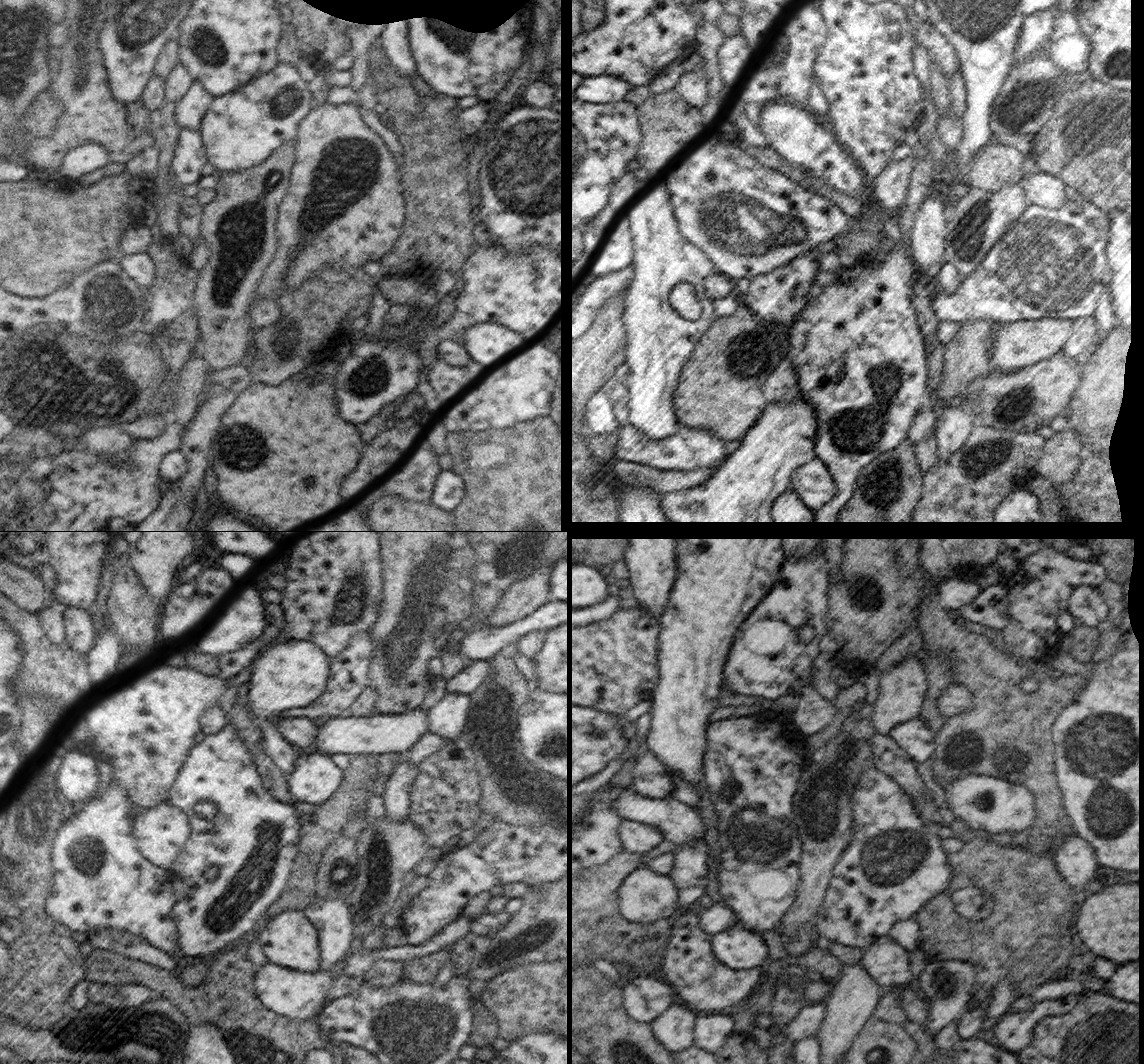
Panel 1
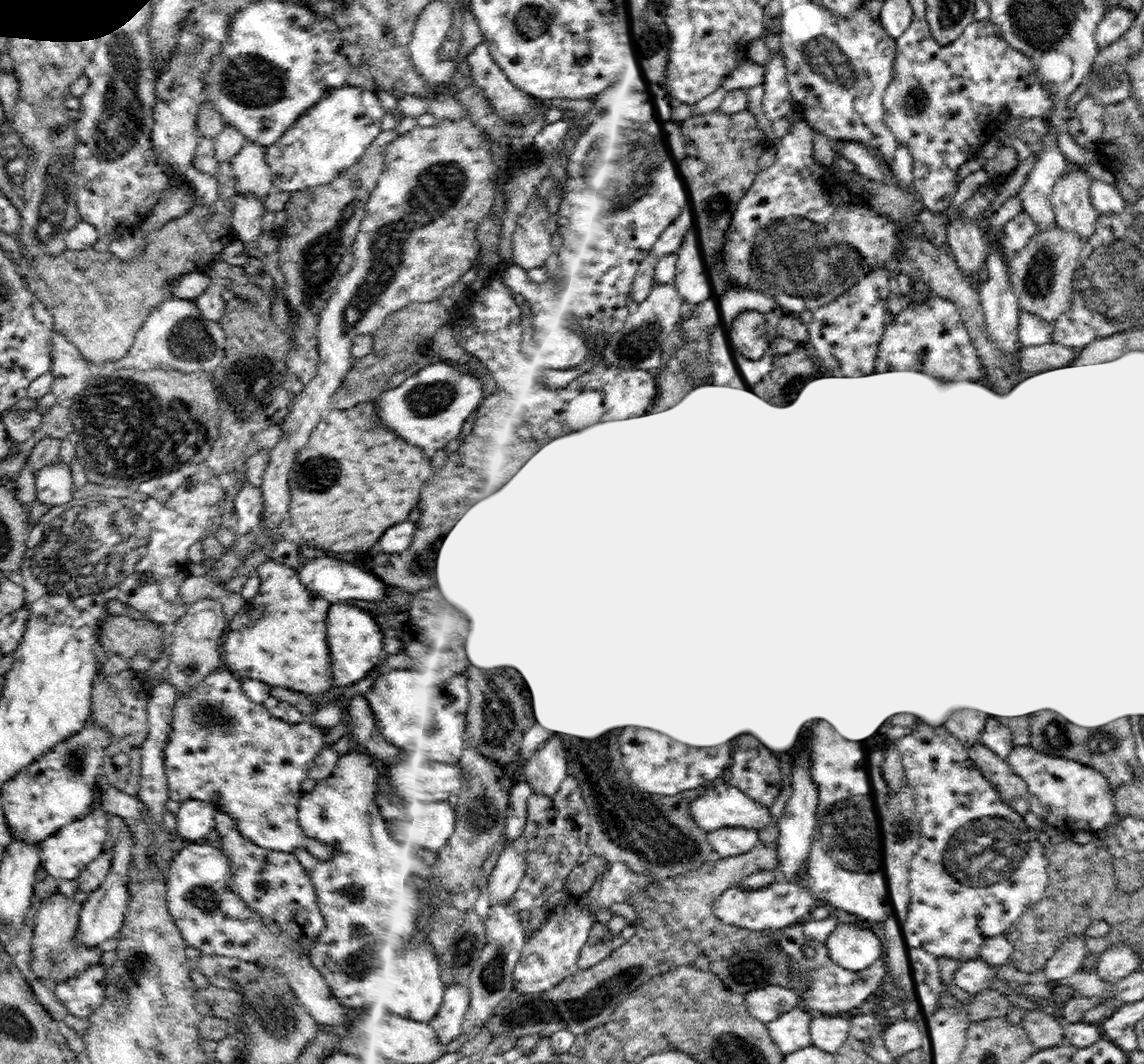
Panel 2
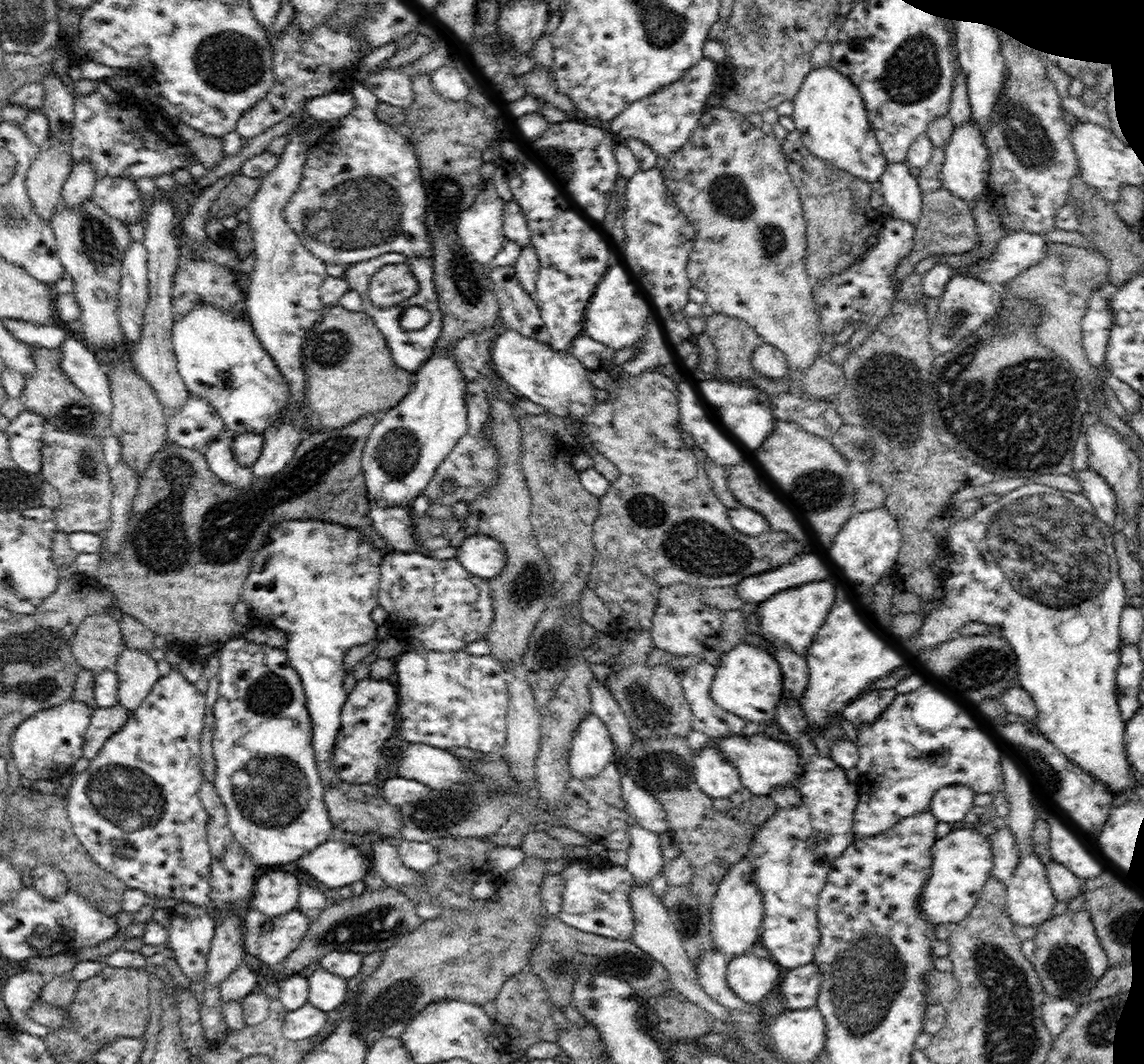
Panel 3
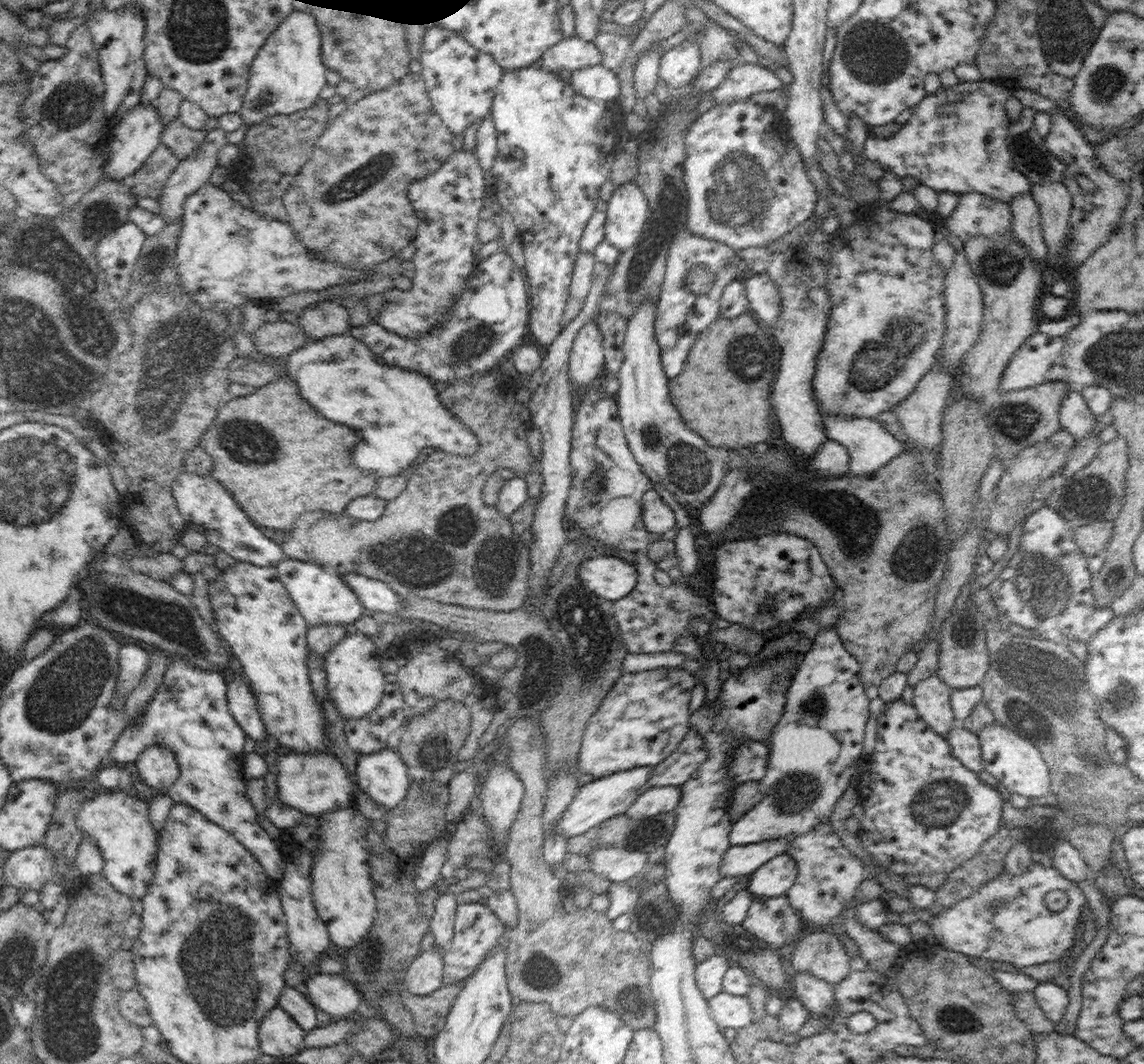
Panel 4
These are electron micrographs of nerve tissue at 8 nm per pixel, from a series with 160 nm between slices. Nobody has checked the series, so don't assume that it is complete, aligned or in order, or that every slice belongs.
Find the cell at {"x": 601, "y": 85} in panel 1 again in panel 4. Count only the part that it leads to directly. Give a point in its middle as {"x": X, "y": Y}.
{"x": 572, "y": 54}

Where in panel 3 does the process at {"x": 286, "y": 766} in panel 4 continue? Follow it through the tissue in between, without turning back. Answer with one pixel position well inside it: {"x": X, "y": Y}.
{"x": 766, "y": 764}

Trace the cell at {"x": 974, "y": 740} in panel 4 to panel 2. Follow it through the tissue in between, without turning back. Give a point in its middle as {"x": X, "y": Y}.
{"x": 1013, "y": 791}

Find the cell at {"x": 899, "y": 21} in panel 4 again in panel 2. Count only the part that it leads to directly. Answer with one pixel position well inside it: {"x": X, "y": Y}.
{"x": 943, "y": 102}

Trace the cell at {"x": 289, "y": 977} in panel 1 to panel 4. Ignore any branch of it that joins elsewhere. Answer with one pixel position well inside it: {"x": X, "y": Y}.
{"x": 333, "y": 994}

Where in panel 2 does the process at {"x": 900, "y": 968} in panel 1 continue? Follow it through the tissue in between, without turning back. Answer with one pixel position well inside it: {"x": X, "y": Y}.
{"x": 973, "y": 975}

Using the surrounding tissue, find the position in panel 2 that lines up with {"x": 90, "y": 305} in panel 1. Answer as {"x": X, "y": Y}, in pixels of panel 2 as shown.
{"x": 168, "y": 357}

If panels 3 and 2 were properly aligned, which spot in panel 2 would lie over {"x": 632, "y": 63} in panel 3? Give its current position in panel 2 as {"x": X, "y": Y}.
{"x": 561, "y": 52}

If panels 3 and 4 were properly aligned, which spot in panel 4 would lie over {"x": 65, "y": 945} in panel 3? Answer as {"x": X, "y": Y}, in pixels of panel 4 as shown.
{"x": 1004, "y": 946}

